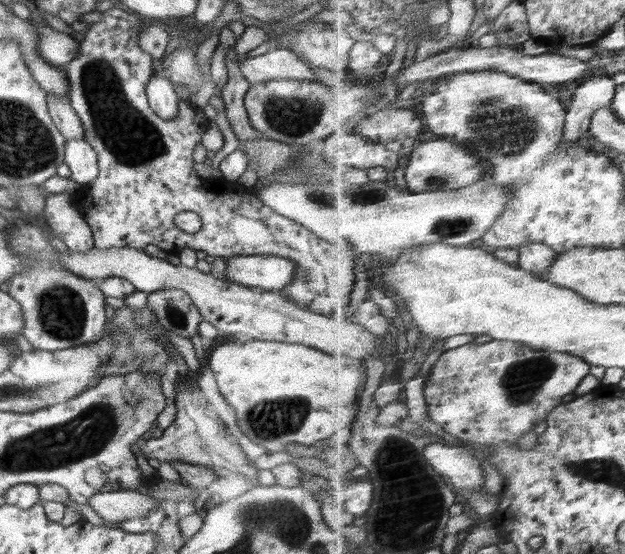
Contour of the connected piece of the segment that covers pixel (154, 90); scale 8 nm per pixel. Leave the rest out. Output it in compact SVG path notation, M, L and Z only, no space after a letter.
M153 74L145 86L151 109L159 117L170 120L177 117L179 98L174 84L160 74Z

